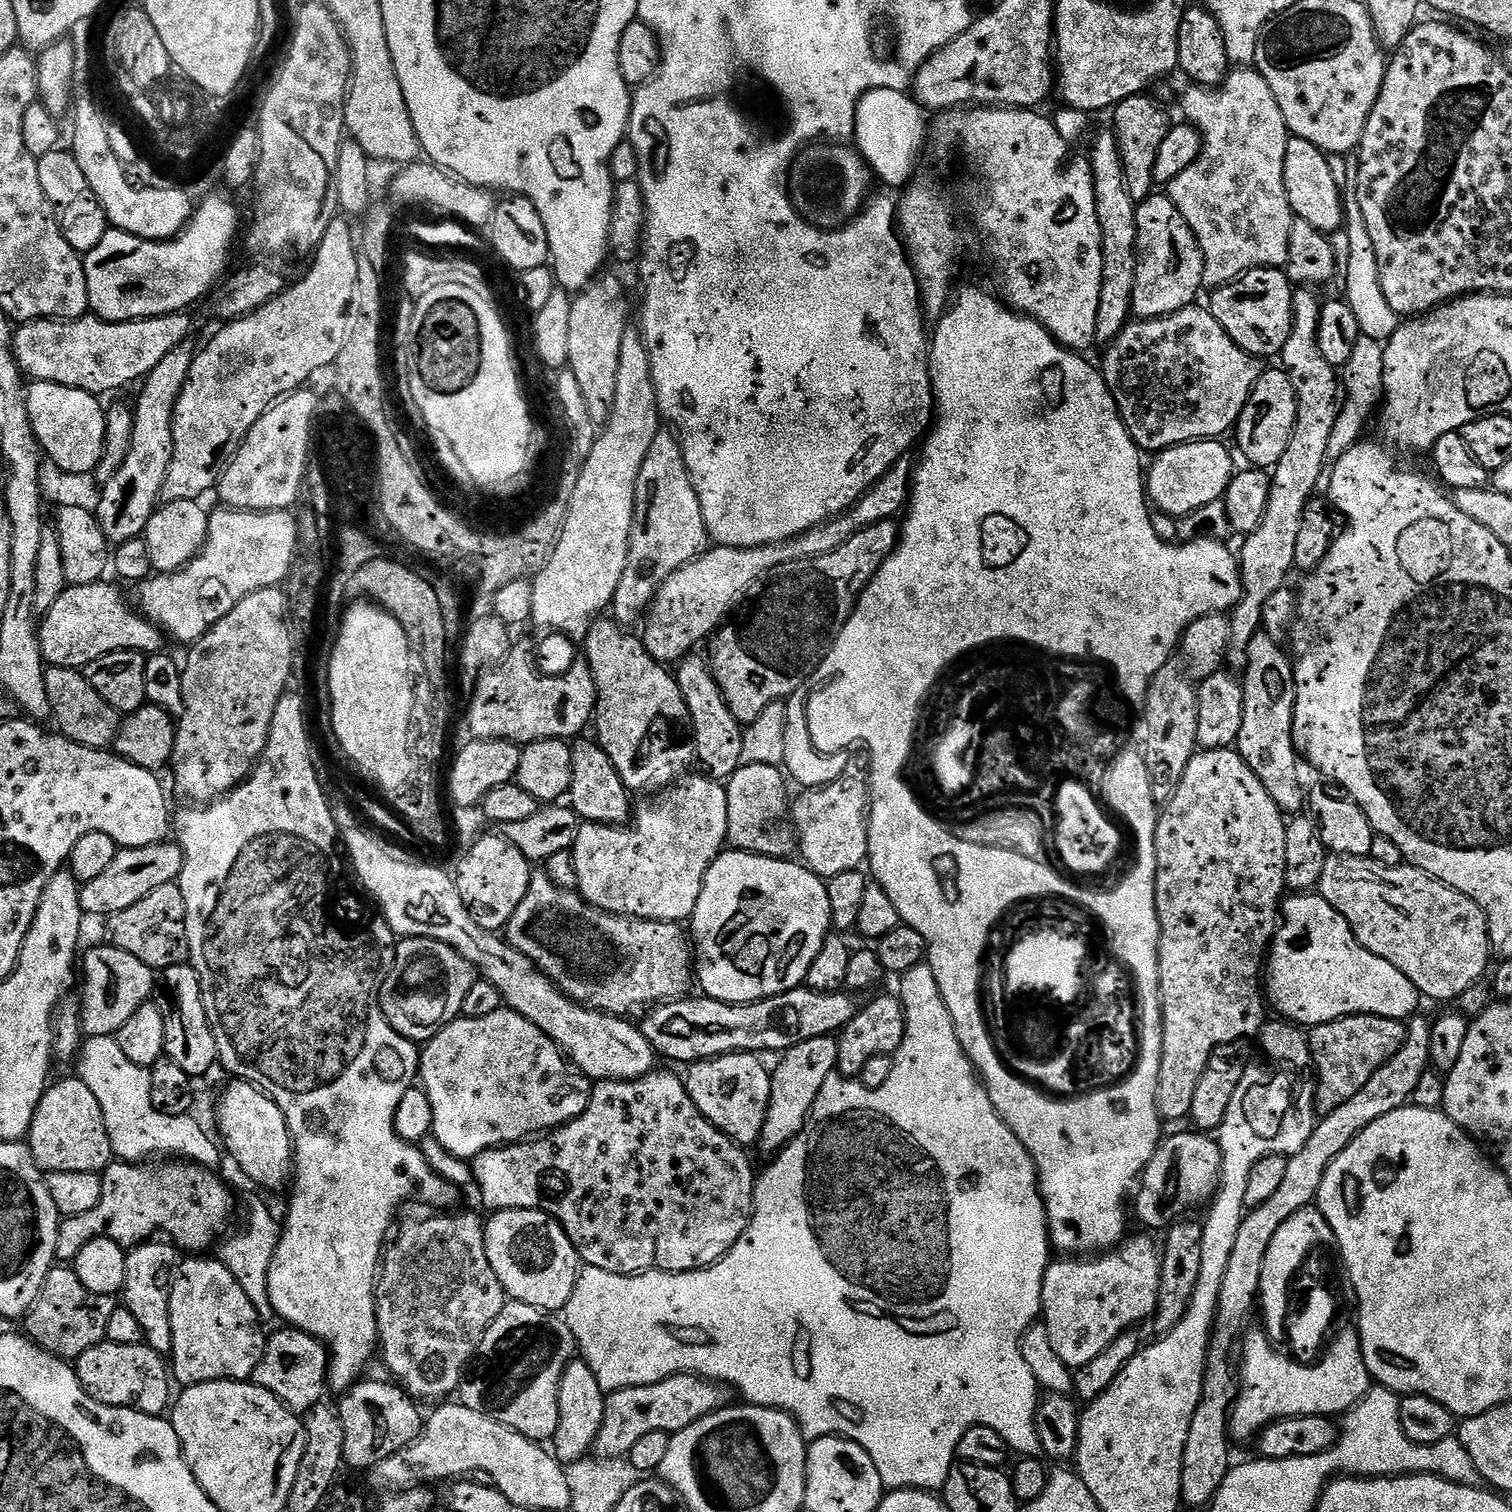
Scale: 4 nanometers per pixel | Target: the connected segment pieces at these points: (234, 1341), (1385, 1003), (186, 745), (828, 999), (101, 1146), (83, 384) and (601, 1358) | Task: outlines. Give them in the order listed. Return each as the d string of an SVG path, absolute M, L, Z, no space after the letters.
M219 1258L184 1259L176 1265L176 1275L172 1277L172 1293L170 1294L170 1330L174 1330L170 1357L171 1379L180 1386L215 1380L251 1381L255 1377L256 1368L262 1362L266 1332L254 1306L250 1306L250 1298L246 1298L234 1274L226 1270L226 1266Z
M1292 894L1283 901L1282 919L1266 957L1266 1000L1270 1005L1271 1011L1272 1008L1276 1011L1273 1013L1277 1017L1283 1018L1297 1026L1325 1024L1326 1022L1340 1020L1344 1016L1381 1016L1382 1018L1404 1022L1417 1015L1419 1008L1416 1007L1422 1003L1421 994L1414 986L1414 982L1410 982L1410 978L1406 978L1406 974L1402 974L1402 970L1398 970L1390 962L1386 962L1386 958L1378 958L1374 954L1370 954L1370 950L1363 948L1358 942L1354 930L1346 922L1346 918L1342 918L1342 914L1338 914L1338 910L1334 906L1330 906L1330 902L1323 900L1318 894Z
M266 586L238 602L226 618L222 618L204 637L197 640L195 644L187 649L188 661L185 659L182 664L182 702L184 710L178 717L178 727L176 730L176 741L174 742L174 754L170 765L172 780L176 783L176 792L180 796L185 796L185 801L191 802L196 806L207 806L225 796L233 788L243 784L252 774L253 768L264 755L264 748L268 745L268 735L270 726L274 722L274 710L278 702L284 697L286 689L289 687L288 679L292 676L292 625L290 623L290 613L288 611L288 597L279 587Z
M807 986L765 1000L756 1000L752 1004L730 1005L707 998L692 999L681 998L657 1004L645 1015L649 1016L638 1024L657 1057L677 1060L681 1066L731 1052L783 1054L810 1038L839 1033L855 1018L858 1011L857 997L847 991L813 992Z
M79 1078L60 1080L51 1085L44 1097L36 1103L32 1129L26 1143L32 1149L32 1157L45 1173L78 1170L103 1173L113 1163L110 1134L106 1134L106 1122L102 1118L102 1106L94 1094Z
M187 311L172 312L168 316L155 316L145 320L101 320L89 314L79 320L61 322L59 320L34 320L24 322L15 329L12 337L12 354L20 363L20 371L33 381L45 380L62 386L91 392L103 397L103 392L116 392L127 384L143 381L158 366L170 350L174 350L183 340L189 339L192 320Z
M928 963L914 966L914 970L903 973L899 977L900 989L898 995L904 1004L906 1014L906 1038L902 1038L902 1046L892 1056L892 1069L890 1079L886 1086L878 1090L870 1090L859 1079L833 1074L826 1078L818 1098L814 1102L808 1123L803 1130L791 1140L782 1151L775 1153L772 1165L756 1177L756 1189L752 1199L752 1221L746 1226L742 1238L734 1242L734 1246L725 1256L708 1268L699 1268L697 1272L642 1272L639 1276L619 1276L610 1274L606 1270L597 1268L581 1267L580 1277L576 1279L574 1290L570 1294L570 1300L562 1313L563 1323L568 1325L572 1332L572 1339L579 1355L594 1370L594 1378L598 1378L598 1386L607 1394L609 1392L621 1392L623 1388L634 1386L650 1386L662 1382L671 1376L700 1376L703 1380L711 1380L729 1389L737 1388L743 1399L749 1404L757 1404L760 1408L779 1408L789 1413L801 1432L809 1441L817 1440L823 1436L842 1436L846 1440L853 1440L866 1454L870 1454L870 1462L878 1466L878 1474L882 1478L885 1489L899 1490L902 1488L923 1489L924 1472L936 1472L940 1467L943 1469L944 1452L955 1453L958 1442L962 1442L962 1434L971 1428L989 1428L994 1430L1005 1442L1013 1453L1024 1458L1036 1458L1041 1455L1040 1443L1038 1442L1038 1430L1036 1429L1036 1406L1038 1403L1038 1385L1034 1374L1030 1374L1030 1366L1026 1366L1026 1358L1022 1358L1020 1343L1026 1334L1026 1330L1037 1323L1042 1309L1042 1286L1044 1275L1050 1263L1050 1241L1048 1239L1048 1216L1044 1212L1044 1200L1040 1196L1040 1177L1036 1175L1036 1164L1032 1156L1022 1146L1022 1142L1016 1137L1015 1132L1008 1129L1008 1123L997 1114L990 1102L988 1092L983 1083L977 1079L977 1069L972 1067L968 1055L962 1050L958 1042L958 1034L954 1030L954 1018L950 1018L950 1010L946 1010L946 1002L942 998L942 990L938 990L938 982L934 978L934 970Z

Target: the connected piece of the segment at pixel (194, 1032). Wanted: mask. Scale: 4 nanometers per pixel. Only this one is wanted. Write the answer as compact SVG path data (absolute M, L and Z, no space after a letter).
M191 963L163 969L158 980L158 1003L162 1014L162 1022L164 1023L164 1056L169 1060L178 1062L178 1066L182 1066L182 1070L186 1070L186 1074L190 1074L193 1078L200 1078L200 1076L206 1075L212 1067L217 1067L216 1039L208 1021L206 1006L202 1002L200 979Z

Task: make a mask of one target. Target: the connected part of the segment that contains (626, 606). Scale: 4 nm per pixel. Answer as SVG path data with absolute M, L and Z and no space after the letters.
M661 430L654 438L650 451L642 461L642 470L638 470L638 486L634 502L634 526L630 530L630 554L626 570L622 570L622 582L618 582L618 590L610 605L611 615L621 626L639 625L645 619L652 606L652 600L658 590L677 572L682 570L691 560L704 555L710 547L710 537L706 518L702 518L702 506L698 502L698 494L694 490L694 482L686 470L686 458L682 454L677 433L672 430Z

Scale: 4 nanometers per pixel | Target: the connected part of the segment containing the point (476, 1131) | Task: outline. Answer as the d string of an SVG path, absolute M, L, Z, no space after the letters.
M507 1006L494 1014L486 1014L486 1018L457 1018L447 1024L433 1040L423 1045L418 1080L434 1114L432 1136L450 1155L467 1162L475 1160L487 1148L519 1144L576 1120L586 1110L592 1094L588 1077L573 1071L560 1047L538 1030L534 1022Z

